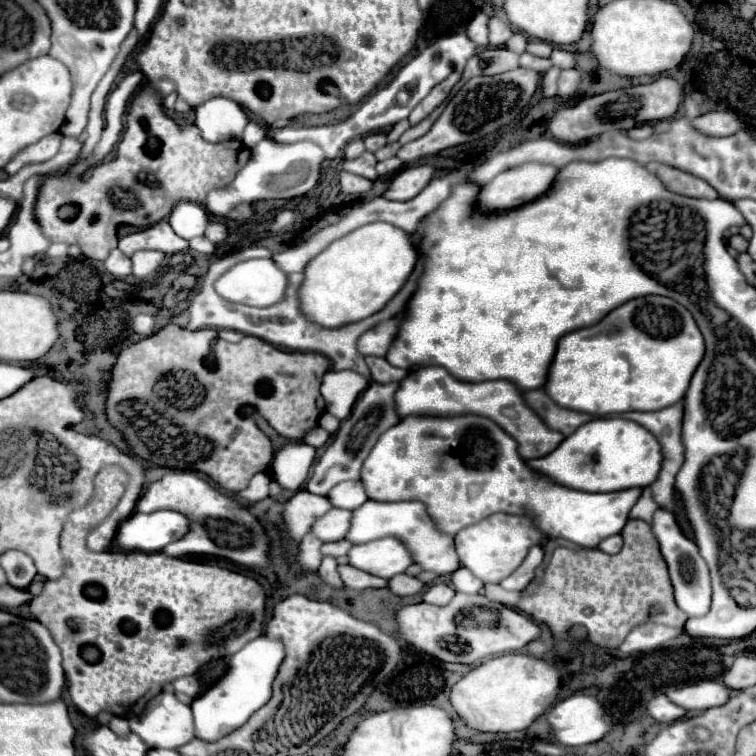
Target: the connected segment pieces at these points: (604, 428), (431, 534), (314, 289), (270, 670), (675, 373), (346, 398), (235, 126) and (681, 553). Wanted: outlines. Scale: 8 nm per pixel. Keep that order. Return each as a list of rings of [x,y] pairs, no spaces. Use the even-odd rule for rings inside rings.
[[[593,419],[569,435],[553,453],[529,461],[529,465],[541,469],[543,475],[565,487],[589,493],[609,493],[631,487],[649,487],[661,471],[661,461],[659,441],[639,423],[627,419]]]
[[[369,499],[367,503],[363,503],[363,507],[355,509],[353,515],[355,519],[351,519],[351,531],[347,533],[347,539],[351,543],[367,543],[367,541],[383,539],[385,535],[397,535],[397,539],[403,539],[403,543],[407,543],[415,563],[421,565],[425,571],[445,575],[445,573],[453,573],[459,569],[459,559],[455,553],[453,537],[437,529],[437,525],[429,517],[421,501],[385,503],[385,501]]]
[[[369,223],[355,229],[351,235],[331,243],[307,265],[303,295],[303,311],[323,323],[323,327],[341,327],[343,323],[361,321],[381,311],[389,299],[405,285],[417,263],[417,247],[413,237],[391,223]]]
[[[259,635],[257,639],[249,641],[241,651],[237,651],[229,659],[227,673],[203,695],[199,695],[193,703],[193,719],[195,719],[195,737],[201,741],[217,741],[241,725],[249,721],[249,717],[269,703],[273,695],[273,681],[277,677],[279,665],[285,659],[285,649],[279,639],[269,639]]]
[[[659,295],[633,299],[629,301],[629,307],[635,313],[633,321],[621,321],[621,307],[617,307],[597,325],[561,337],[547,381],[547,393],[555,397],[555,403],[571,407],[573,411],[607,415],[625,411],[659,411],[685,397],[689,381],[705,355],[705,341],[693,315],[683,305]]]
[[[331,369],[323,377],[321,395],[325,399],[325,411],[339,421],[347,419],[357,395],[367,387],[367,379],[359,373],[339,373]]]
[[[213,97],[195,107],[195,125],[201,129],[203,139],[207,141],[229,141],[239,139],[249,117],[239,103],[227,97]]]
[[[665,509],[655,511],[651,531],[653,531],[655,539],[659,541],[661,555],[665,559],[665,563],[667,563],[669,577],[671,577],[671,583],[675,587],[675,601],[677,601],[679,609],[683,609],[689,617],[705,615],[709,611],[709,607],[711,607],[711,579],[709,579],[707,563],[699,555],[697,545],[681,533],[681,529],[677,527],[675,515],[671,511],[665,511]]]

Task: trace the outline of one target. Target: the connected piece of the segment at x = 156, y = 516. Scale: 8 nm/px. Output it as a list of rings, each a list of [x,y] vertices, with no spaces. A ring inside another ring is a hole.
[[[155,511],[155,513],[135,513],[129,519],[125,519],[119,525],[117,531],[117,543],[119,547],[127,549],[127,551],[161,551],[165,545],[169,545],[171,541],[177,541],[181,537],[185,537],[185,533],[189,531],[189,517],[179,513],[179,511]]]

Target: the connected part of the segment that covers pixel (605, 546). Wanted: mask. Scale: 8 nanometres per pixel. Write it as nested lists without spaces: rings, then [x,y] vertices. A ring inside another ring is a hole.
[[[611,535],[611,537],[603,539],[597,547],[599,547],[601,551],[605,551],[605,553],[619,553],[619,551],[621,551],[621,545],[623,545],[621,535]]]

